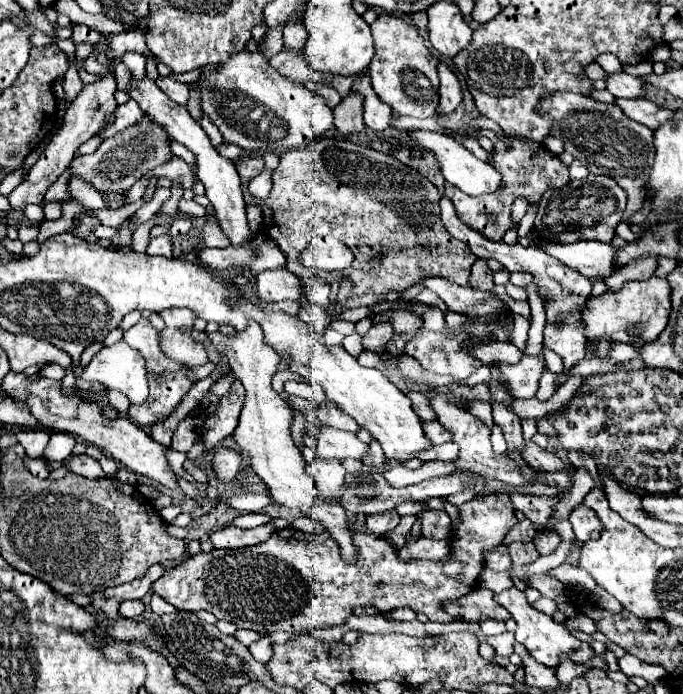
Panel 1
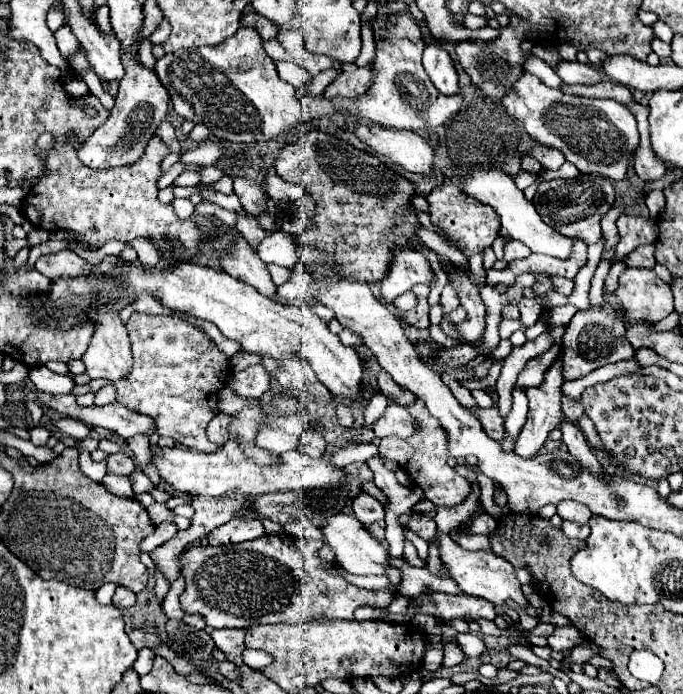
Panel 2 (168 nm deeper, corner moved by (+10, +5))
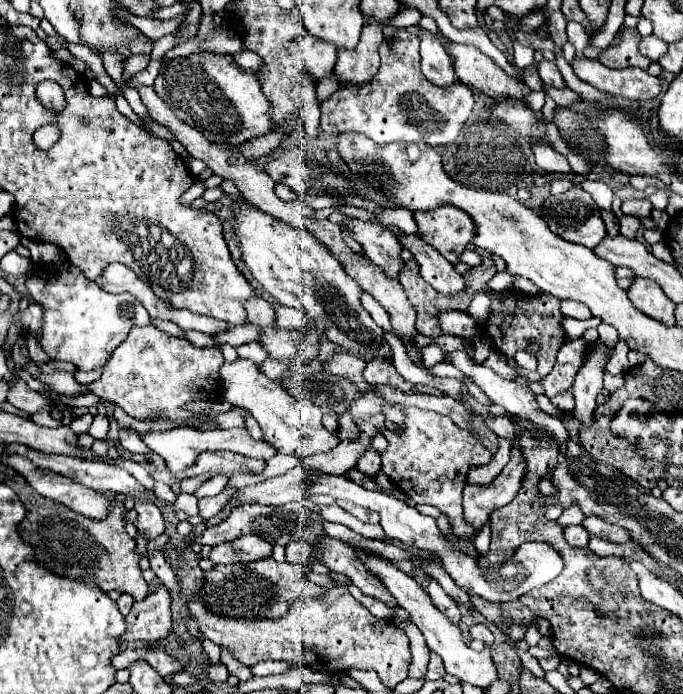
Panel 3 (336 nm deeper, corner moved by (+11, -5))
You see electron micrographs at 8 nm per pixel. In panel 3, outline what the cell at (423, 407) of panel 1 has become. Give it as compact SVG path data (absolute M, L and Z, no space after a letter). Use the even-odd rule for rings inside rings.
M372 359L366 363L364 367L364 379L372 385L392 385L400 391L414 391L414 385L408 383L402 375L398 375L398 371L394 369L390 359Z

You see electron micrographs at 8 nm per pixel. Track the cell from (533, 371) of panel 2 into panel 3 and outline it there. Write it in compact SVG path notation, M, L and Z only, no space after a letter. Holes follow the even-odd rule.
M584 339L566 341L560 347L554 371L542 379L542 385L548 397L554 397L556 393L572 387L576 371L580 371L580 367L584 365L586 353L588 353L588 343Z

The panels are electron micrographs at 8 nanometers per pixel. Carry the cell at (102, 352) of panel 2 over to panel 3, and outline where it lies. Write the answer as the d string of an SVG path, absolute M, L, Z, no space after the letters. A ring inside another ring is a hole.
M70 261L38 265L26 287L34 303L44 309L40 327L40 345L50 359L70 361L80 371L102 369L104 361L110 359L116 345L120 345L134 325L148 325L150 315L142 303L130 293L108 293L94 281L86 279Z

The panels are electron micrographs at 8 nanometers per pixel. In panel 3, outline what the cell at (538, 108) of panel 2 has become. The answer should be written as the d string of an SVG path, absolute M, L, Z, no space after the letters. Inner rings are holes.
M448 41L446 51L452 57L454 71L462 83L476 87L478 91L490 97L512 95L516 99L526 99L530 87L502 71L502 67L498 67L478 47Z

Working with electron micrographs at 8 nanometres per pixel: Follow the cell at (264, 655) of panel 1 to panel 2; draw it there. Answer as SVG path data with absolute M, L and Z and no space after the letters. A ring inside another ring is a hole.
M245 649L243 651L243 661L253 667L253 669L263 669L265 665L271 663L271 657L265 651L257 651L257 649Z

